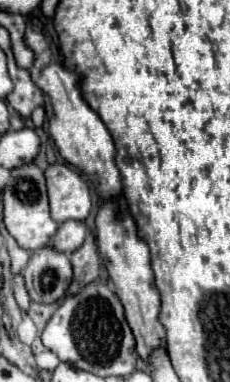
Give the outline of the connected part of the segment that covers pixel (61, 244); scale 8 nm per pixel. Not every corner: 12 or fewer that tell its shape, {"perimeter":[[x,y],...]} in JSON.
{"perimeter":[[67,221],[49,245],[69,255],[81,247],[87,235],[83,221]]}

